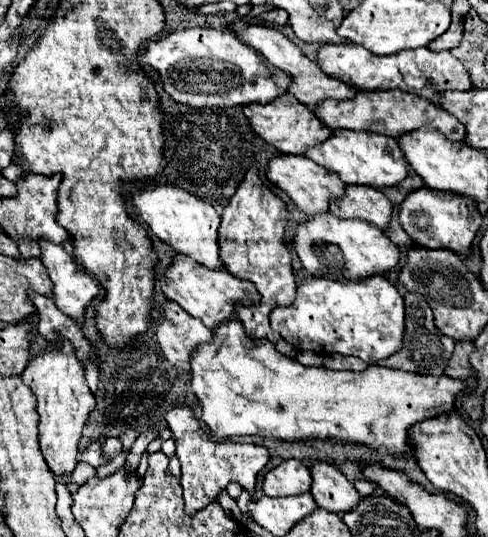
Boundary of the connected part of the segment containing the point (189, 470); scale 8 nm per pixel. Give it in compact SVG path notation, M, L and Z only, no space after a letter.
M173 407L165 415L167 425L173 433L177 445L177 457L181 461L181 487L185 499L185 513L195 515L205 509L209 503L217 501L221 491L227 489L231 481L239 483L249 495L255 493L257 473L269 463L269 451L265 447L247 445L247 443L213 443L209 435L201 429L189 407Z

